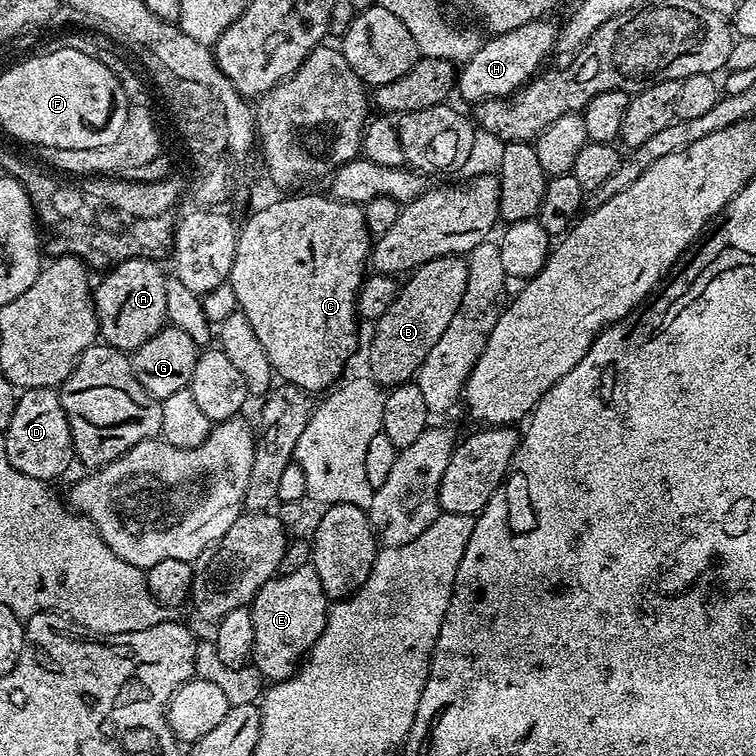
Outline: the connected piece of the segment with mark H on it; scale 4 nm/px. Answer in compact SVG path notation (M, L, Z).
M531 20L509 32L489 35L481 43L479 50L469 60L463 61L458 74L458 96L460 92L462 99L479 102L491 98L506 98L523 88L537 75L541 67L539 64L547 58L548 51L553 51L557 47L558 28L549 20Z

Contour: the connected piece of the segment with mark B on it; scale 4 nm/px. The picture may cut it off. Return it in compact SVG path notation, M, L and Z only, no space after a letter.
M463 255L435 256L430 262L418 265L412 269L408 280L399 285L394 302L375 321L372 332L372 341L368 344L368 368L373 380L385 389L391 390L397 384L409 383L419 373L422 362L426 362L426 354L434 350L438 338L446 334L446 326L450 326L454 314L462 310L462 298L466 294L466 282L468 281L468 261Z

